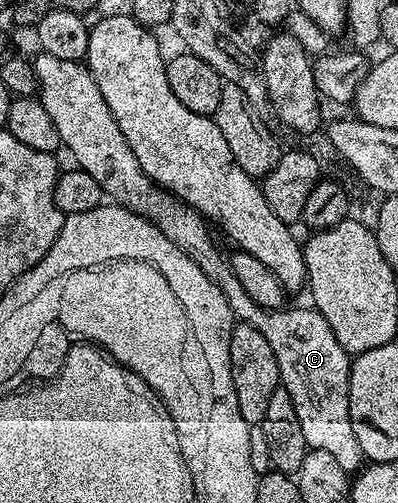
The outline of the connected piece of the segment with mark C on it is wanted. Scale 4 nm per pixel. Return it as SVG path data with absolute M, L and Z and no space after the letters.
M44 52L37 56L32 61L34 77L38 81L36 96L44 111L48 111L56 131L60 131L65 152L74 156L73 164L88 171L111 202L123 205L160 227L160 231L168 235L176 247L183 249L188 259L192 259L192 263L196 263L196 267L200 267L216 287L222 289L235 318L243 325L256 327L256 331L268 339L272 351L276 351L276 363L282 372L281 388L292 395L292 404L296 407L307 446L328 451L328 455L333 455L337 465L344 467L346 473L357 474L363 468L364 458L356 431L352 431L348 407L352 357L344 347L340 347L336 335L332 335L328 319L313 307L283 307L271 311L252 303L244 287L240 287L236 280L227 254L222 254L217 243L210 238L206 218L185 205L179 197L160 188L142 170L136 155L132 155L132 147L128 147L128 139L124 139L124 131L120 131L120 123L116 123L116 115L108 111L108 103L104 103L104 95L100 95L100 87L96 87L96 79L85 64L72 59L56 59L56 55Z

